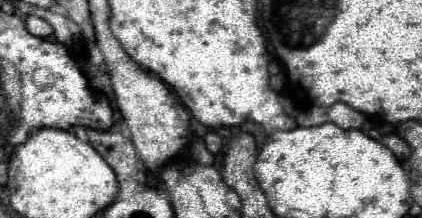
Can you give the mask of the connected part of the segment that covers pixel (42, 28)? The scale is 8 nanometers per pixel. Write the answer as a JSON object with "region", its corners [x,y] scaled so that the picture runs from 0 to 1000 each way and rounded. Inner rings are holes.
{"region":[[[64,73],[59,83],[59,128],[64,128],[69,156],[92,165],[92,174],[116,174],[121,165],[121,119],[102,83],[88,83],[88,73]]]}

